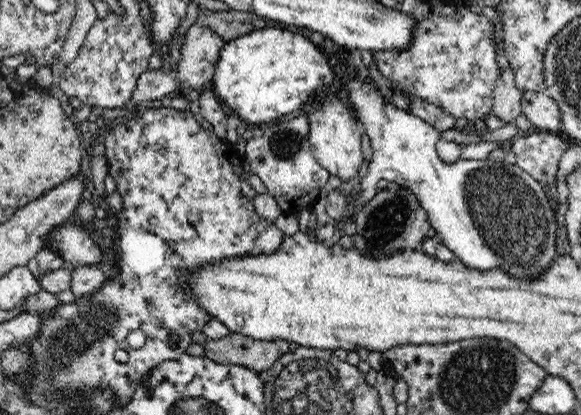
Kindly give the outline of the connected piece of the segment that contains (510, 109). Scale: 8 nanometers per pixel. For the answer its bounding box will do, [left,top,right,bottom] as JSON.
[491,63,522,123]

